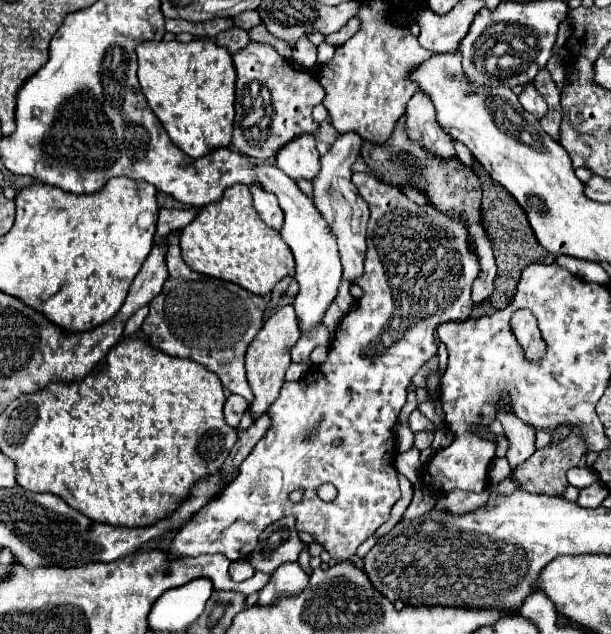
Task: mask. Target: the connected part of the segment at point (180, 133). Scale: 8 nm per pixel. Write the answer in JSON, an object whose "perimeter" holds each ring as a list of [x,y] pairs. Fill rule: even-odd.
{"perimeter":[[[193,40],[181,44],[171,42],[143,42],[137,46],[139,58],[139,84],[141,92],[147,98],[149,108],[167,130],[171,142],[191,158],[201,158],[211,154],[217,148],[229,146],[233,136],[233,116],[235,116],[235,66],[231,54],[225,48],[219,48],[213,40]]]}

